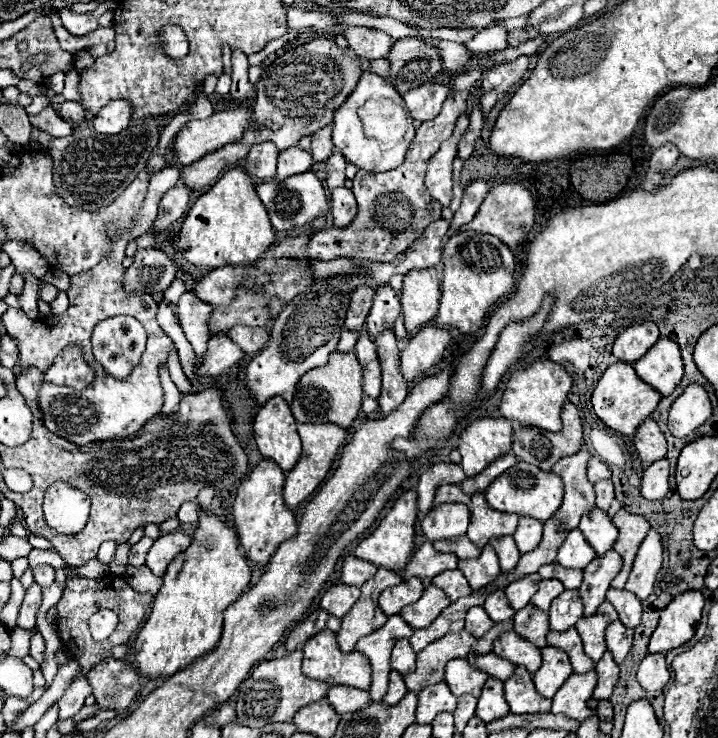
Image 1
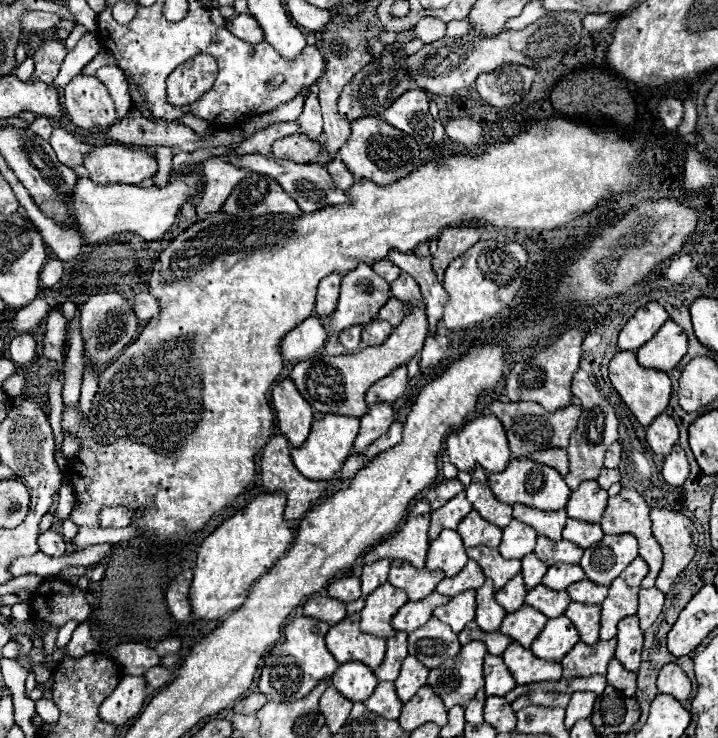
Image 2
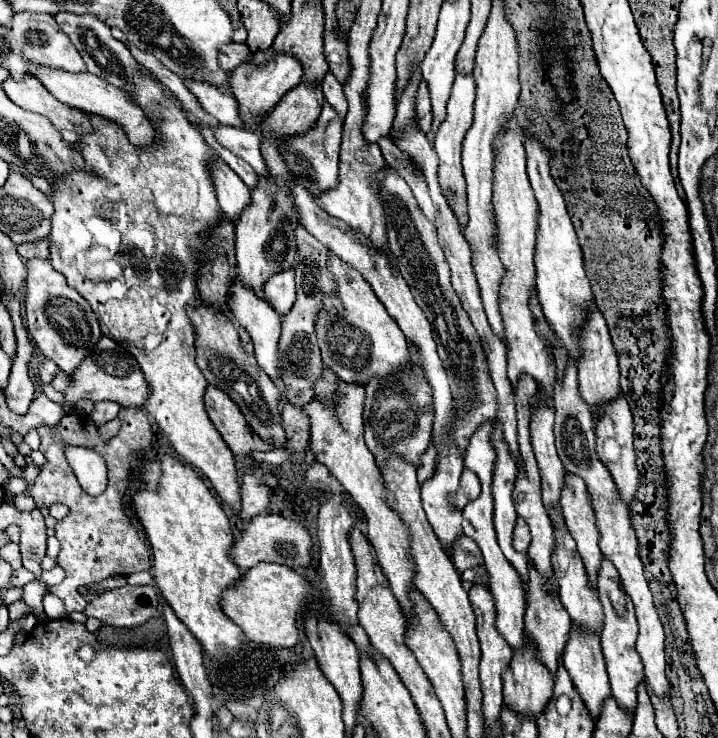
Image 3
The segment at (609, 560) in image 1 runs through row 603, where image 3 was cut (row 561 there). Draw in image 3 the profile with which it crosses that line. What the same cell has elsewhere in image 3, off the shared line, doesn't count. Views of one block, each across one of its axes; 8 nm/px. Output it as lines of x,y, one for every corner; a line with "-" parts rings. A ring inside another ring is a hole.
566,474
562,488
562,512
572,538
578,544
578,552
584,560
590,586
596,590
596,574
600,570
602,552
598,548
600,530
596,526
596,514
592,510
592,500
588,498
586,484
580,476

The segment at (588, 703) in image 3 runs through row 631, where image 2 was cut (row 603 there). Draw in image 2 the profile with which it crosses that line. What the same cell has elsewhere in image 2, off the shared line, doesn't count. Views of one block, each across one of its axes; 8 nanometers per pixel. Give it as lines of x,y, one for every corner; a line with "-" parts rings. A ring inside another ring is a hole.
570,602
564,616
568,616
572,620
582,642
586,642
588,646
594,646
598,642
600,606
584,606
580,602

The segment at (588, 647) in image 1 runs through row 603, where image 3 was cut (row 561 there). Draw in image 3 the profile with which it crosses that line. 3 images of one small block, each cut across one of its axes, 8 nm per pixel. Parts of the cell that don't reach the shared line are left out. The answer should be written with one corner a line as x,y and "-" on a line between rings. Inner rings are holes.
604,558
602,568
598,572
598,596
600,602
604,606
604,630
602,630
602,652
606,658
606,668
608,668
608,676
610,676
610,686
612,686
612,696
618,700
618,706
626,712
632,714
632,710
636,708
636,686
644,680
644,668
640,662
640,656
636,654
634,642
638,636
638,622
636,622
636,614
634,614
634,606
632,600
626,598
626,614
624,616
616,616
610,598
608,598
608,590
612,582
620,582
616,568
612,566
610,560

